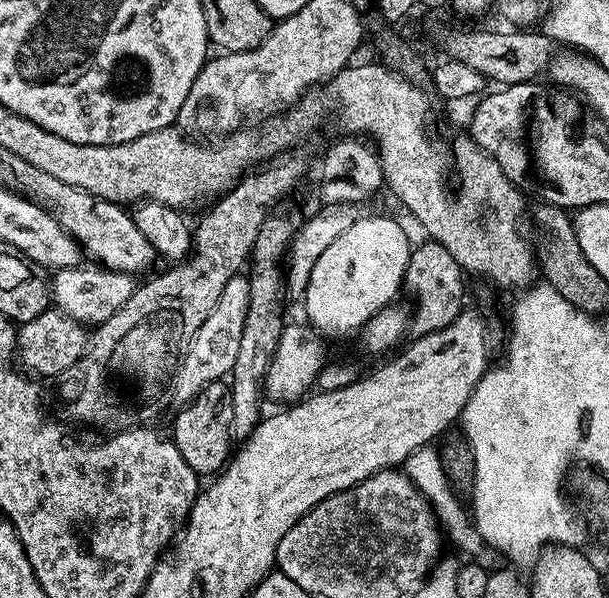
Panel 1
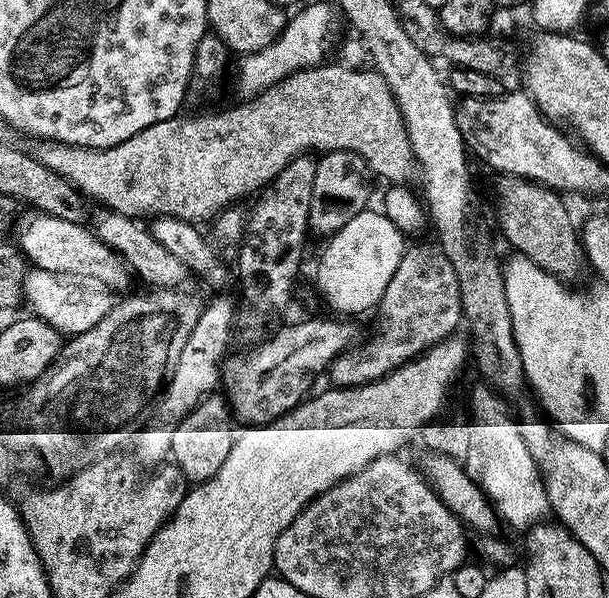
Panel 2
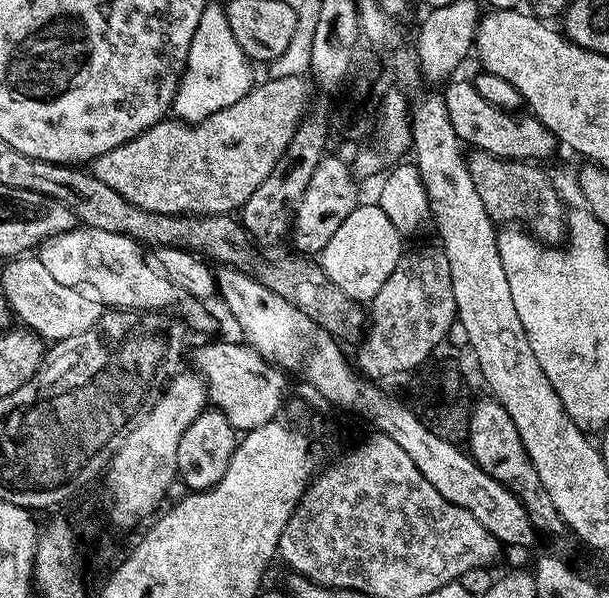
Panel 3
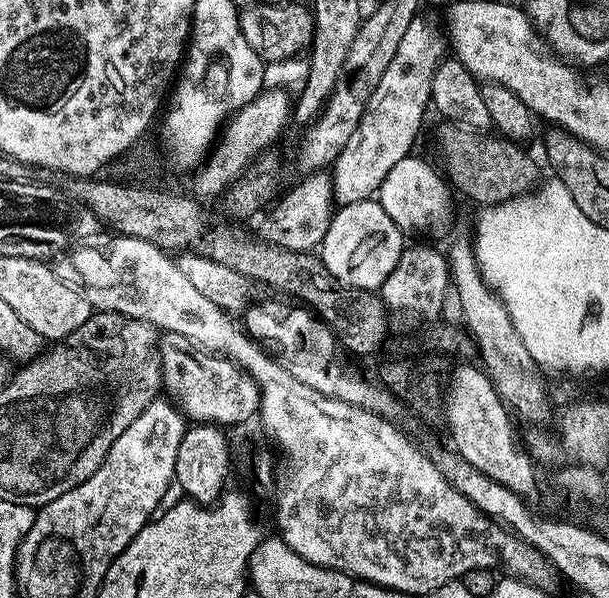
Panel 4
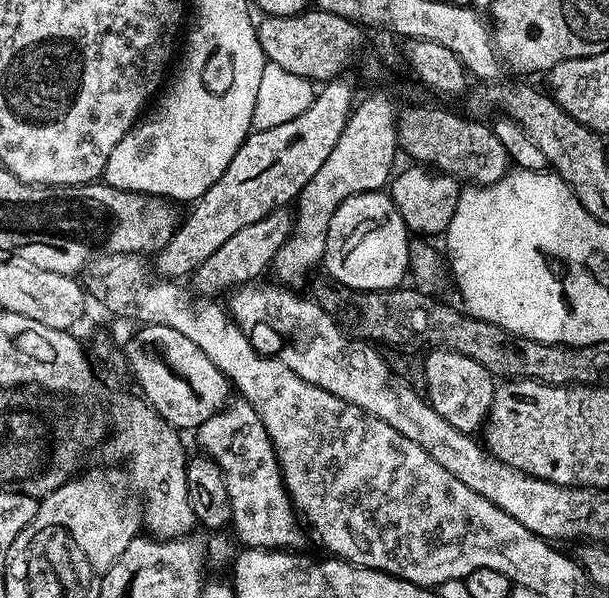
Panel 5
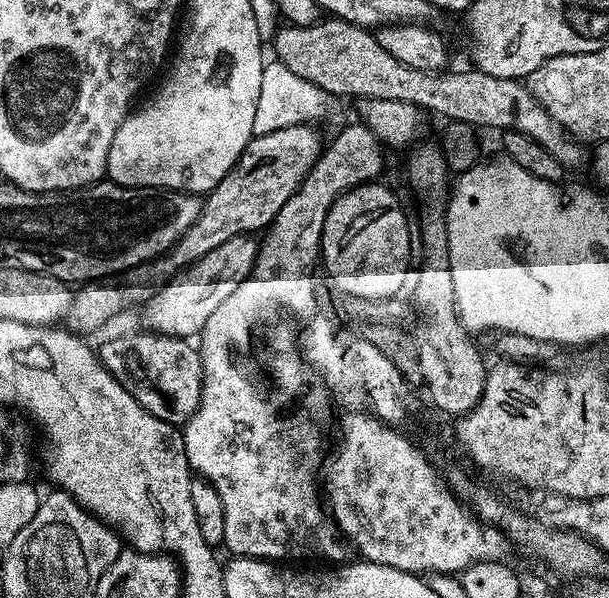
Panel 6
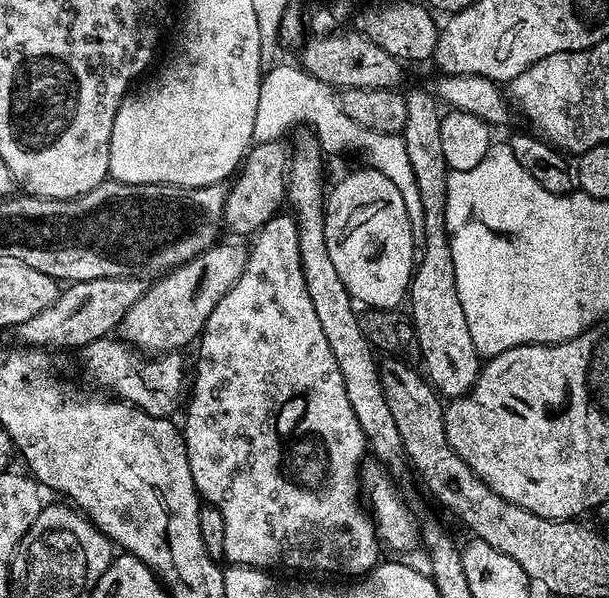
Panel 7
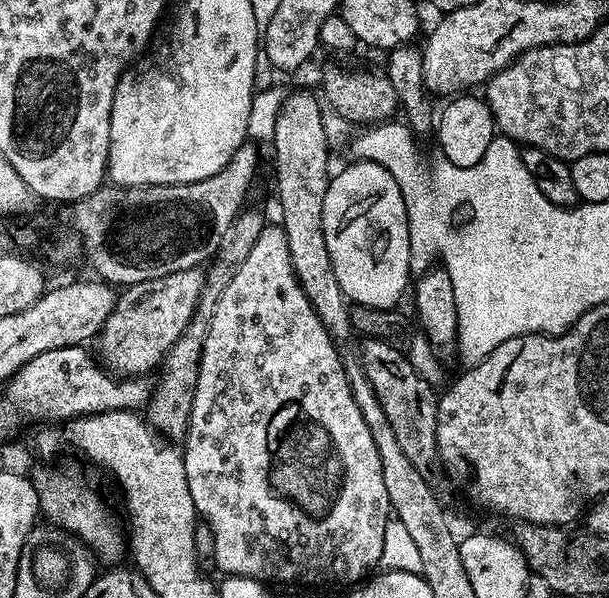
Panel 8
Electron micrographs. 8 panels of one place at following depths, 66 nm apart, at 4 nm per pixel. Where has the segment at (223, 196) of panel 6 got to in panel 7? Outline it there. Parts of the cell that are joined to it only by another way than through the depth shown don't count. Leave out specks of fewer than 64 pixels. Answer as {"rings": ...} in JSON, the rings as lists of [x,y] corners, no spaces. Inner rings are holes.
{"rings":[[[280,140],[255,143],[245,153],[240,171],[233,177],[233,184],[229,185],[225,193],[223,223],[226,228],[229,227],[238,234],[253,235],[281,209],[279,206],[283,205],[286,198],[289,155],[287,145]],[[103,276],[93,280],[78,280],[67,285],[53,304],[46,306],[42,314],[34,314],[14,329],[19,343],[45,350],[73,348],[79,350],[103,336],[112,336],[124,320],[126,310],[142,298],[149,281],[142,276]]]}

